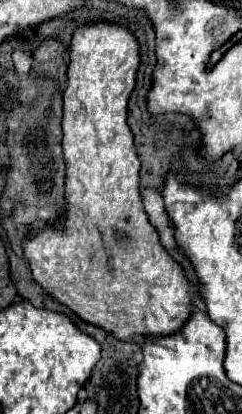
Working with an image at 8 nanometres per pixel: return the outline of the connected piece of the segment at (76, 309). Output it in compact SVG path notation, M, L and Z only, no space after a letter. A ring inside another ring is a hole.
M94 22L82 24L74 30L62 120L62 148L68 166L68 220L64 222L64 230L44 228L38 230L36 238L26 238L22 244L32 276L48 296L70 308L84 322L94 324L120 340L130 340L134 336L168 336L178 332L194 310L192 290L196 290L196 286L186 280L184 270L162 248L158 232L148 222L148 214L142 206L138 176L140 160L136 156L134 136L126 122L128 98L136 86L138 66L140 44L128 28L114 22Z

